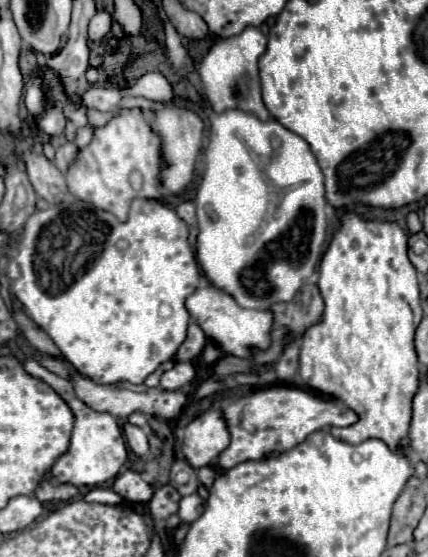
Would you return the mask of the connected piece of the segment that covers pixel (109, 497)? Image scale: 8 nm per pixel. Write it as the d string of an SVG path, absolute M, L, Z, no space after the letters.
M91 489L85 495L87 501L95 501L95 503L105 503L105 505L121 505L123 497L119 497L119 493L115 493L113 489Z

